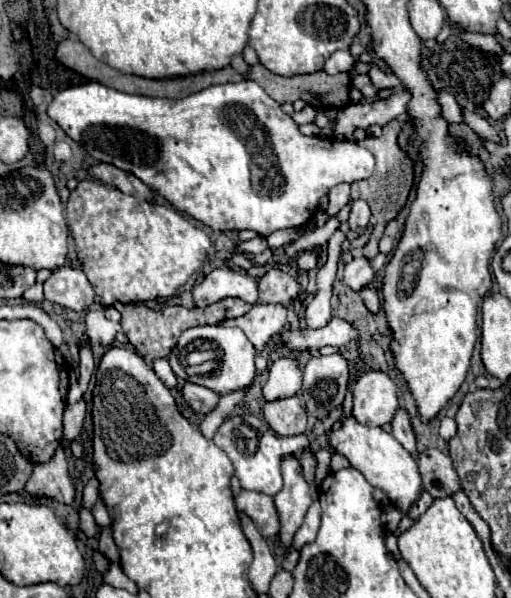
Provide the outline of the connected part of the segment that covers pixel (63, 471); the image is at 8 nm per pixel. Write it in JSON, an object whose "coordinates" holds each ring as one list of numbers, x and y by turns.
{"coordinates":[[62,446,56,448,50,462,34,464,32,476,28,478,24,490,32,496,36,496,36,494,48,496,48,498,56,498,58,502,64,502,64,504,70,504,74,500,76,492,70,482,68,462,66,462]]}

